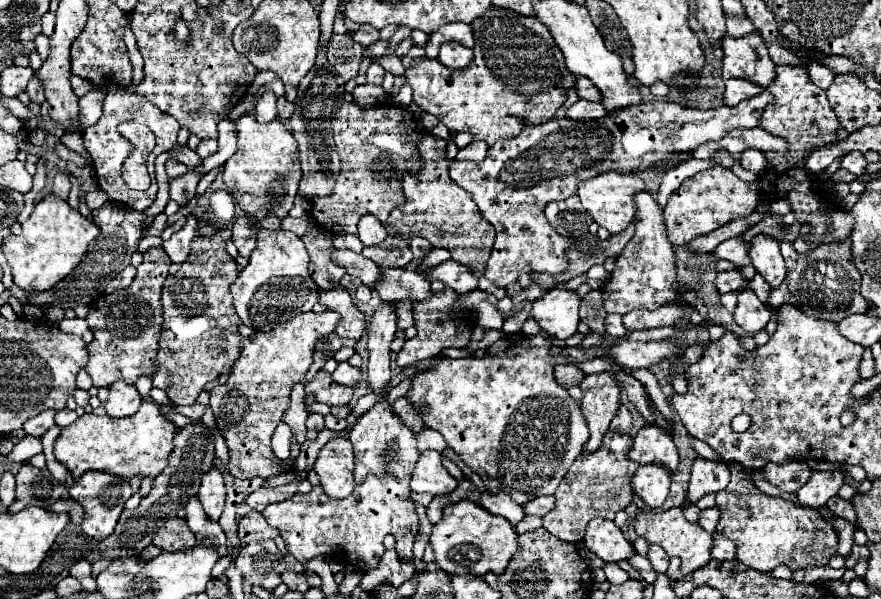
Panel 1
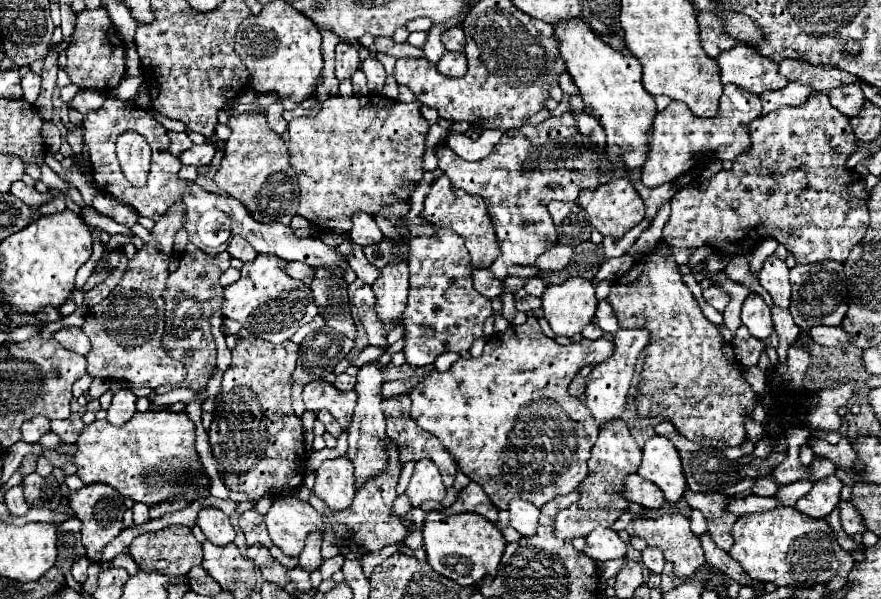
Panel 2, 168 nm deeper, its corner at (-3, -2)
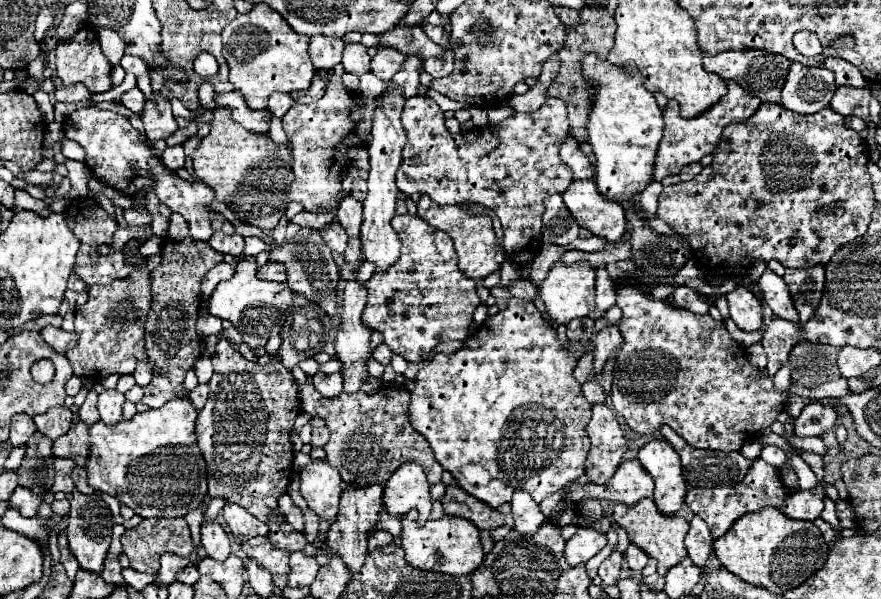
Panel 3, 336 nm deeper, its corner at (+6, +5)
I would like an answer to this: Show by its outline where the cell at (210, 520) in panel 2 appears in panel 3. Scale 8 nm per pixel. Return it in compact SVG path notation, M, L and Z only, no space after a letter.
M217 522L201 526L201 544L203 544L207 556L217 562L227 560L227 556L231 554L229 536L225 534L225 530Z

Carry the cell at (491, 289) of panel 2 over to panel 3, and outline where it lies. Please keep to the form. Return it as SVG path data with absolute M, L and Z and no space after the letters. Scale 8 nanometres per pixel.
M517 280L511 288L493 288L491 290L491 294L493 294L493 298L503 298L503 300L507 300L507 298L521 298L521 300L535 300L535 298L539 298L537 294L537 286L533 286L529 280Z

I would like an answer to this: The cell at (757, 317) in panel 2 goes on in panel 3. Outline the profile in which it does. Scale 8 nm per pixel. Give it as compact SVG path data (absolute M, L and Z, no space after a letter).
M737 286L733 292L729 292L727 304L729 304L729 314L731 314L733 322L741 330L755 332L763 326L761 302L745 286Z

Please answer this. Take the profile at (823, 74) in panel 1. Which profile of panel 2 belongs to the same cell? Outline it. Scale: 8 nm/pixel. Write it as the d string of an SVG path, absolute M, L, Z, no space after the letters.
M850 83L850 85L840 85L832 91L828 91L828 97L830 97L832 107L836 107L838 111L842 111L844 115L850 117L850 115L858 113L858 107L862 107L864 93L862 93L860 85Z

